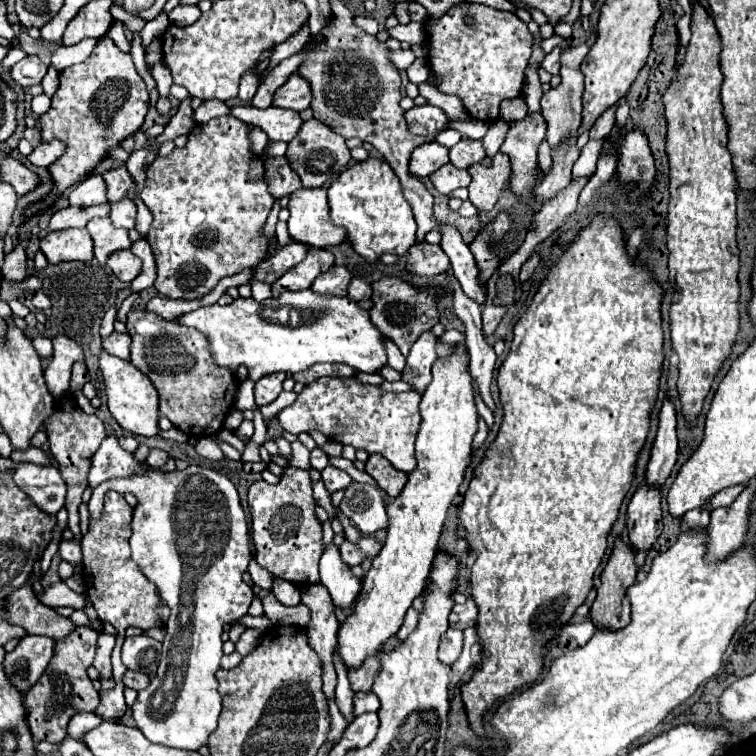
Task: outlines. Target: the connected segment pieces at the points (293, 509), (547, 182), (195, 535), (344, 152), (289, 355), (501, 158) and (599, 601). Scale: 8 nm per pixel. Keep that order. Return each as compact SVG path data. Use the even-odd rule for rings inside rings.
M287 466L281 482L277 486L267 484L265 480L255 482L249 488L249 510L253 516L253 544L255 544L255 560L261 568L269 570L271 576L283 578L295 586L319 584L319 558L323 554L323 532L321 522L315 516L315 500L311 496L311 478L307 470L297 470Z
M583 42L579 46L567 48L567 52L563 52L563 60L561 60L561 84L549 92L543 94L541 98L541 108L543 108L543 116L547 116L547 142L551 146L551 158L553 164L549 168L549 174L543 176L543 182L537 186L537 198L549 202L551 196L555 196L555 192L563 190L569 180L571 180L571 168L579 158L579 148L577 148L577 138L579 138L579 126L581 126L581 96L583 96L583 72L581 72L581 64L585 60L589 52L589 46Z
M189 466L187 470L159 472L149 470L131 478L115 478L111 484L115 492L131 492L137 496L139 504L133 514L133 536L131 536L131 558L139 564L141 572L155 582L161 598L171 608L167 622L167 636L163 640L163 658L155 678L145 690L139 692L137 702L133 704L133 718L137 728L145 734L147 740L181 750L199 750L207 746L209 734L217 728L217 718L221 712L221 696L217 692L215 672L223 656L223 624L235 622L247 614L253 600L249 584L243 584L243 572L251 560L249 536L243 508L239 504L237 488L229 482L227 476Z
M311 118L303 122L297 136L289 142L287 160L291 168L295 168L295 172L299 174L305 188L319 188L319 186L325 186L325 182L335 178L341 170L345 170L351 164L351 154L343 136L331 132L331 128Z
M311 290L287 292L279 298L255 302L253 298L235 298L229 306L203 306L177 318L179 324L203 332L211 340L213 358L219 366L237 372L239 366L247 366L249 378L259 380L271 372L301 372L317 362L341 362L357 372L375 374L387 364L385 338L369 318L369 310L361 308L355 300L317 294ZM281 308L297 308L297 324L277 318ZM303 310L313 312L313 320L303 320Z
M495 154L487 156L475 166L467 168L471 174L469 184L469 200L479 212L493 210L495 202L499 200L501 190L507 186L507 180L511 176L511 164L507 160L507 154Z
M619 538L617 544L615 544L615 550L613 550L603 574L601 574L601 584L597 588L597 598L591 606L591 622L595 624L597 630L605 628L605 630L615 632L615 630L625 628L631 622L631 604L625 596L627 596L627 588L635 582L635 576L637 576L635 552L623 538Z

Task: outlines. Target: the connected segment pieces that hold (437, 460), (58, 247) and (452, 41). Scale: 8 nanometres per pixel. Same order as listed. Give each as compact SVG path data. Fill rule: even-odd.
M463 344L447 358L437 358L433 364L433 380L421 398L421 430L417 434L415 456L417 468L409 474L403 492L387 506L391 512L391 528L381 554L373 560L371 570L363 578L363 592L347 620L337 632L337 652L347 670L357 670L369 656L375 656L389 638L397 634L405 612L413 600L425 590L431 562L437 552L439 534L447 510L463 482L465 468L471 458L471 442L477 434L479 412L475 406L473 378L469 374L469 354Z
M87 228L57 230L43 236L41 252L51 264L89 262L93 258L93 240Z
M483 4L455 6L443 18L429 18L425 22L429 36L429 62L433 72L439 76L439 90L455 94L469 116L495 122L499 118L499 104L505 98L521 96L523 70L529 64L533 52L533 36L525 22L513 12L501 12ZM463 16L475 16L475 24L467 26Z

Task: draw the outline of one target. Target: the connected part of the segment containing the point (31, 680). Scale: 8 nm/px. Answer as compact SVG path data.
M25 636L17 648L5 656L5 672L21 692L27 692L41 678L55 656L55 640L47 636Z

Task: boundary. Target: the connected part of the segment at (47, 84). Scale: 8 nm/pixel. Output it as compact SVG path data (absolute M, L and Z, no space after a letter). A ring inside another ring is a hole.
M49 66L41 85L43 86L43 92L49 97L52 97L57 91L57 88L59 87L59 72L57 72L53 66Z

